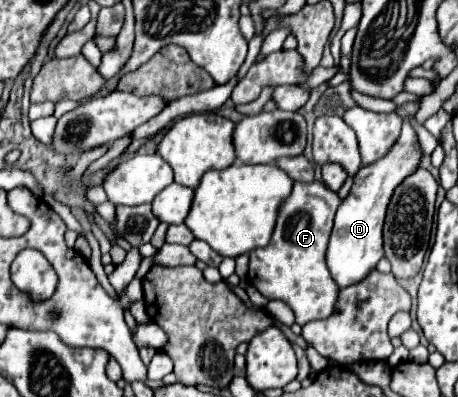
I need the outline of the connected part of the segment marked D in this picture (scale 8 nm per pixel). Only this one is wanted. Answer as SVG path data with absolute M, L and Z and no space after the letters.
M418 102L414 104L404 104L398 106L398 114L404 118L404 126L402 126L402 134L396 140L396 144L388 150L386 156L382 156L380 160L376 160L374 164L362 166L358 170L358 174L354 176L354 184L352 184L352 192L350 196L340 204L338 212L336 212L336 220L334 220L334 230L330 236L330 246L326 252L326 262L328 268L332 272L332 278L336 280L336 284L350 286L356 284L360 280L366 278L366 274L378 264L378 260L382 258L382 226L384 226L384 218L386 218L386 208L390 204L392 192L408 178L412 176L412 172L416 172L416 168L420 168L422 162L422 148L418 142L416 132L410 126L410 116L416 114L418 110Z

